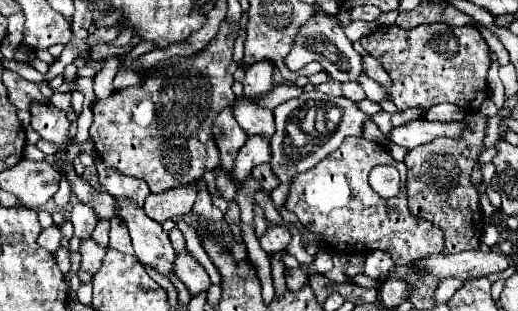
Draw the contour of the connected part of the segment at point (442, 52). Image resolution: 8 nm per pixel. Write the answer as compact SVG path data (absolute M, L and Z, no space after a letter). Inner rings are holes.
M436 23L412 31L404 31L396 25L382 25L374 33L362 37L360 43L390 75L392 87L386 89L386 93L398 111L418 109L424 117L426 111L438 103L454 103L466 113L472 113L488 99L488 45L474 25L448 27Z

